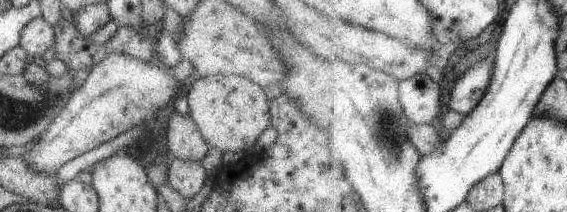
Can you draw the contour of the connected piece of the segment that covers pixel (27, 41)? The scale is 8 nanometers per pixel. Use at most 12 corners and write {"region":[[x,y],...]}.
{"region":[[43,17],[21,28],[21,47],[31,59],[53,47],[53,28]]}

